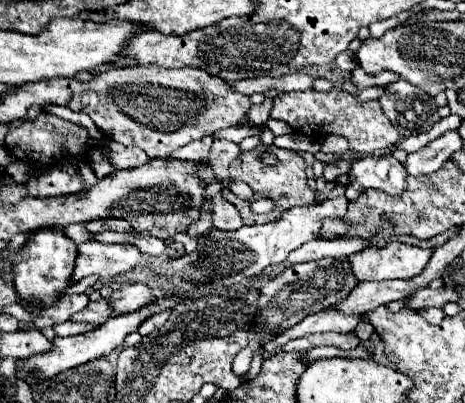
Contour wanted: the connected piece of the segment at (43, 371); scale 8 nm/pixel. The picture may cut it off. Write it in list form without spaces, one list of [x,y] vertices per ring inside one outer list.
[[[178,294],[162,296],[162,298],[154,300],[152,304],[144,306],[144,308],[140,308],[140,310],[136,310],[136,312],[126,312],[126,314],[114,316],[114,318],[110,318],[108,322],[100,324],[98,328],[94,328],[94,330],[90,330],[90,332],[84,332],[84,334],[78,334],[78,336],[70,336],[70,338],[60,338],[60,336],[56,336],[56,338],[54,338],[54,346],[52,346],[52,350],[50,350],[48,354],[38,354],[36,358],[28,358],[28,360],[24,360],[24,362],[16,362],[16,372],[18,372],[18,376],[20,376],[22,380],[26,380],[28,384],[34,384],[36,380],[30,380],[30,378],[28,378],[30,372],[36,372],[36,378],[42,380],[42,378],[56,376],[56,374],[60,374],[60,372],[64,372],[64,370],[68,370],[68,368],[76,368],[76,366],[80,366],[80,364],[84,364],[84,362],[90,362],[90,360],[96,360],[96,358],[106,358],[114,348],[120,348],[120,346],[124,344],[124,338],[126,338],[130,332],[136,332],[138,326],[140,326],[146,318],[150,318],[150,316],[154,316],[154,314],[158,314],[158,312],[164,312],[164,310],[172,310],[176,304],[184,302],[184,298],[186,298],[186,296],[178,296]]]

